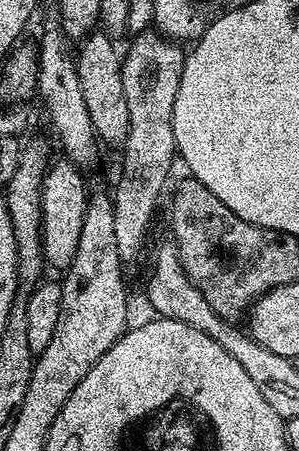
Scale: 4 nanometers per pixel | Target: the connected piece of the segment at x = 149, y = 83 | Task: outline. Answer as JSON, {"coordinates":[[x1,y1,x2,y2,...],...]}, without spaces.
{"coordinates":[[153,29,133,35,132,41,134,43,124,50,122,59,122,83,124,100,128,100,130,135,120,147,122,171,118,174,118,183,112,189,116,252,120,252,120,260,124,264,130,264,141,256,158,197,170,178,170,169,176,163,174,105,186,63,186,54,178,47,181,45]]}

